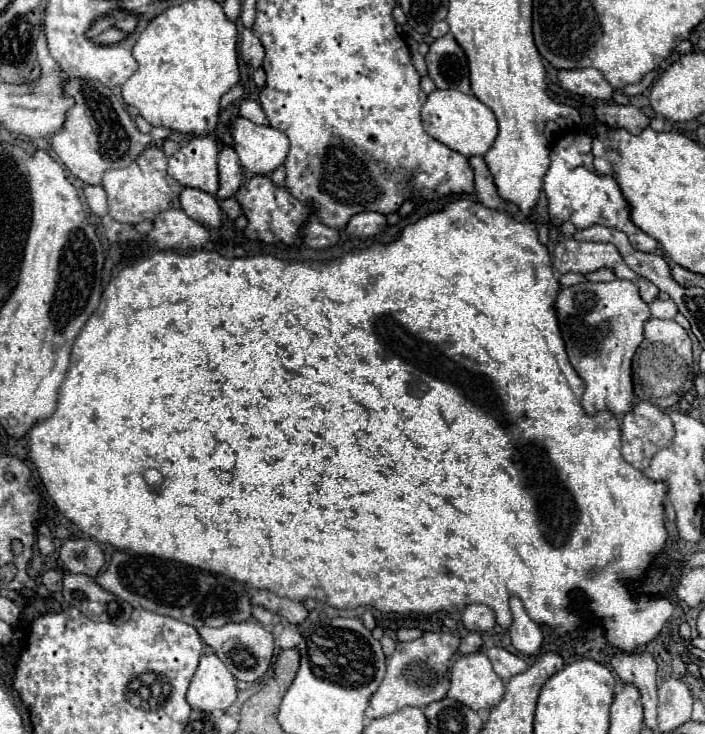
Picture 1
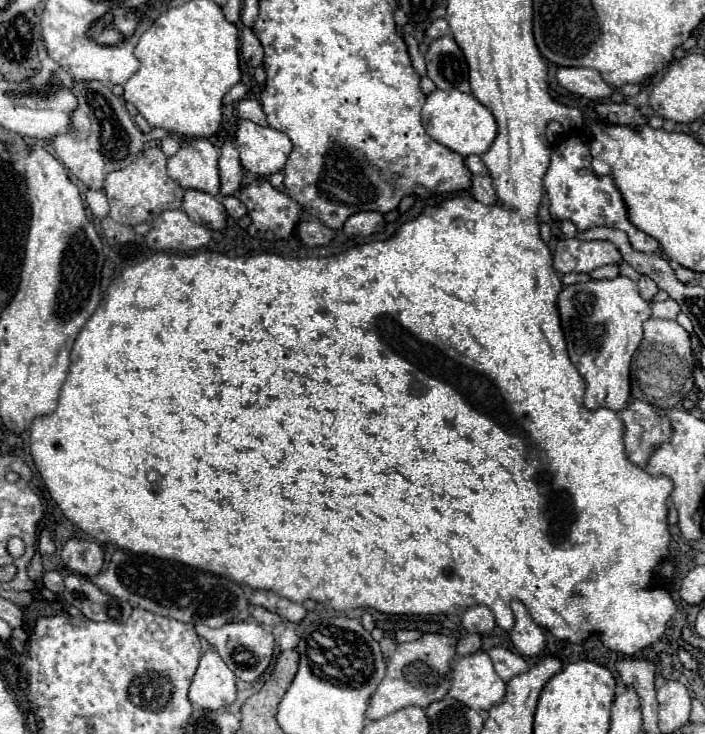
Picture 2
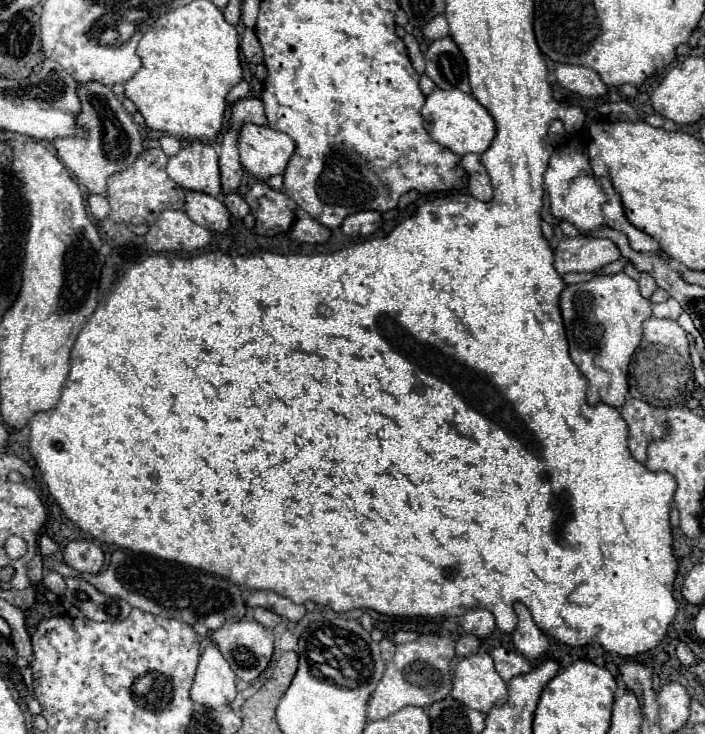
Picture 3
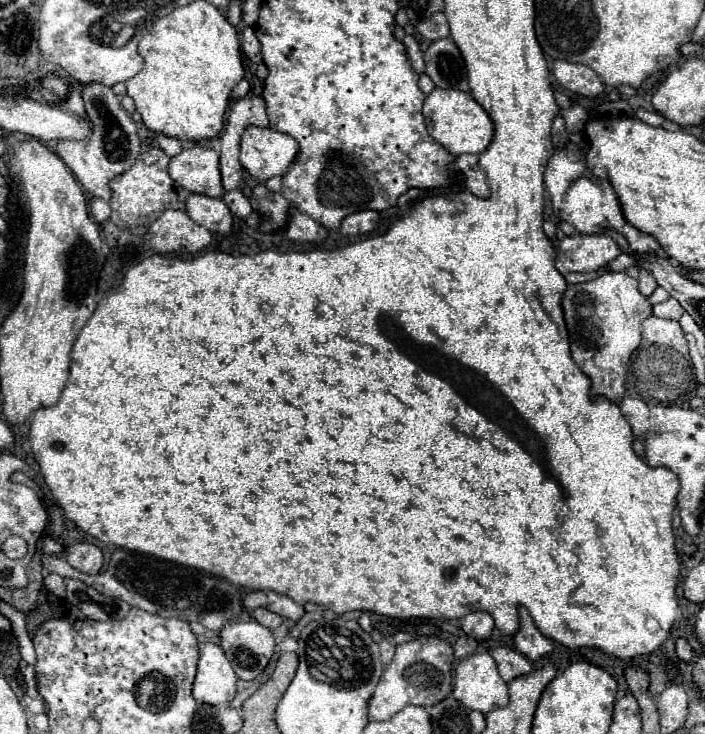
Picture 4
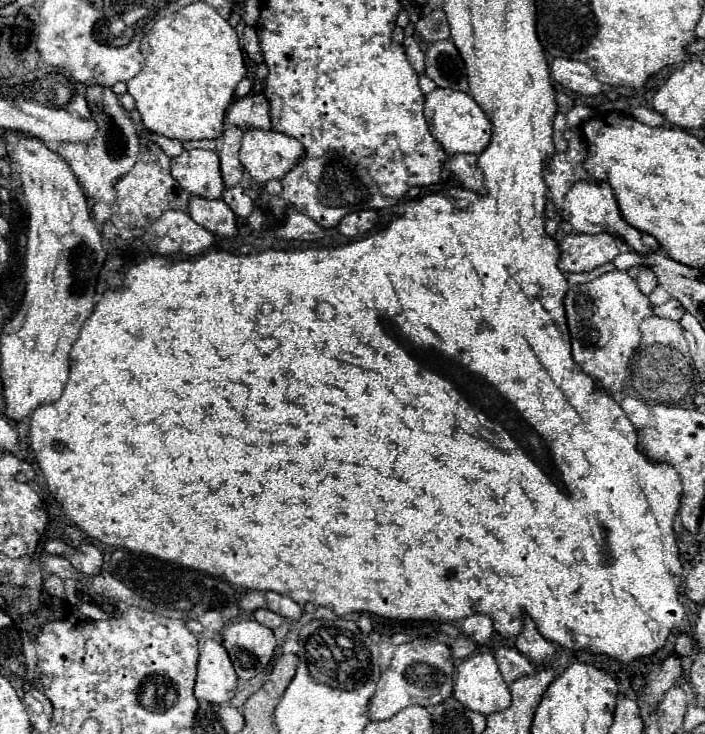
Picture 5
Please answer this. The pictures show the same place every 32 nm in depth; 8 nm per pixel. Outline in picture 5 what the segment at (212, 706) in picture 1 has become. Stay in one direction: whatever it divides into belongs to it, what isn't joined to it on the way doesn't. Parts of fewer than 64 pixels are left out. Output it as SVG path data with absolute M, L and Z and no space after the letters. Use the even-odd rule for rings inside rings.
M212 638L200 642L198 678L194 684L196 700L226 704L234 698L236 680L238 680L236 672L222 642Z

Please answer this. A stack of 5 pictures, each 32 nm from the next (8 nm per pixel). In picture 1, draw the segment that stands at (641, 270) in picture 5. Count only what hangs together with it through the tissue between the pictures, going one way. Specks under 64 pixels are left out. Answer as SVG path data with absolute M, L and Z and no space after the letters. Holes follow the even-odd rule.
M640 278L640 280L638 280L638 286L640 286L640 296L642 296L644 302L650 304L650 302L658 296L656 284L652 284L648 278Z

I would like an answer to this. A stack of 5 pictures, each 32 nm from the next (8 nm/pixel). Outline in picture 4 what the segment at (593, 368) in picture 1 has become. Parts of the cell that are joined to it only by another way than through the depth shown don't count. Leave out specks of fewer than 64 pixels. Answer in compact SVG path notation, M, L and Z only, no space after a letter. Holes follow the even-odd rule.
M604 272L596 280L582 282L582 284L570 284L562 296L562 308L564 308L564 322L566 322L568 340L570 340L570 354L572 354L572 360L580 366L580 370L590 378L592 382L590 394L594 398L604 396L616 402L622 400L626 394L628 364L642 340L642 320L652 314L652 306L638 292L636 280L628 276L626 272Z

